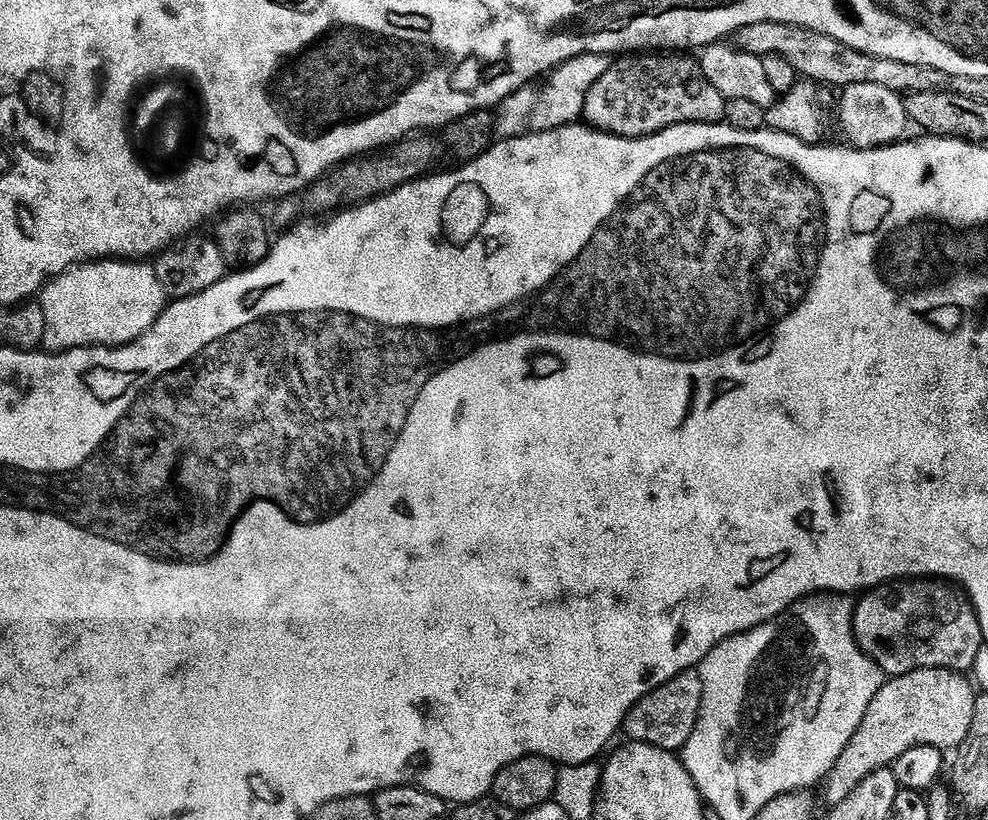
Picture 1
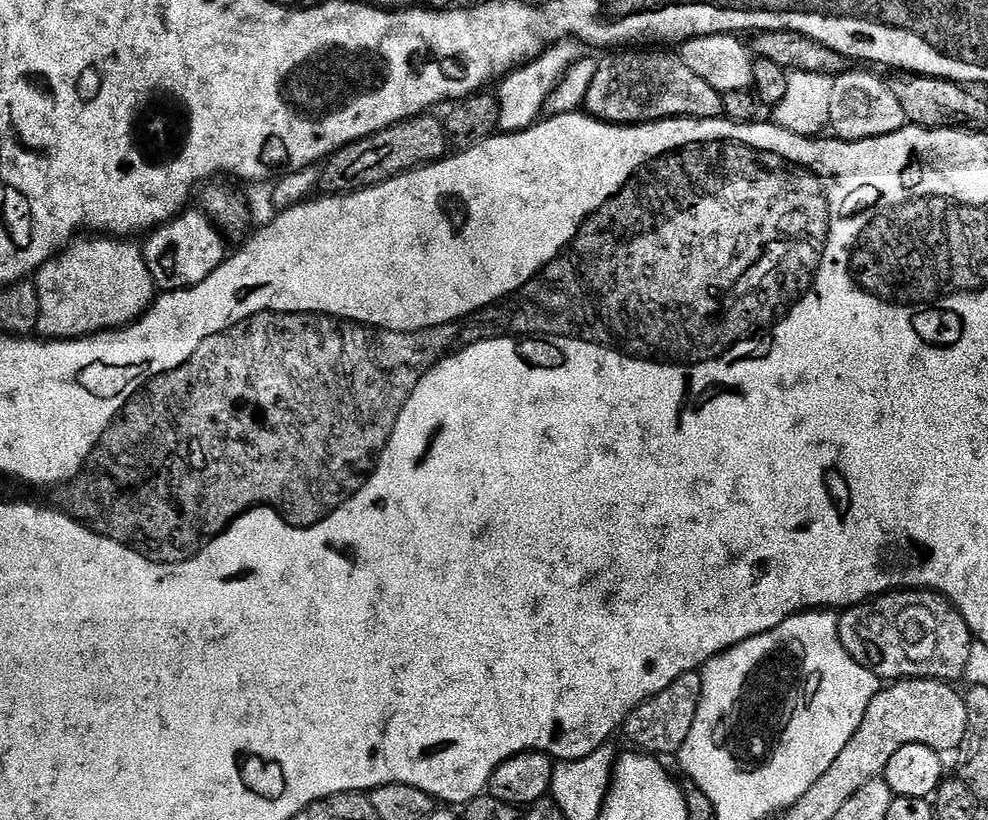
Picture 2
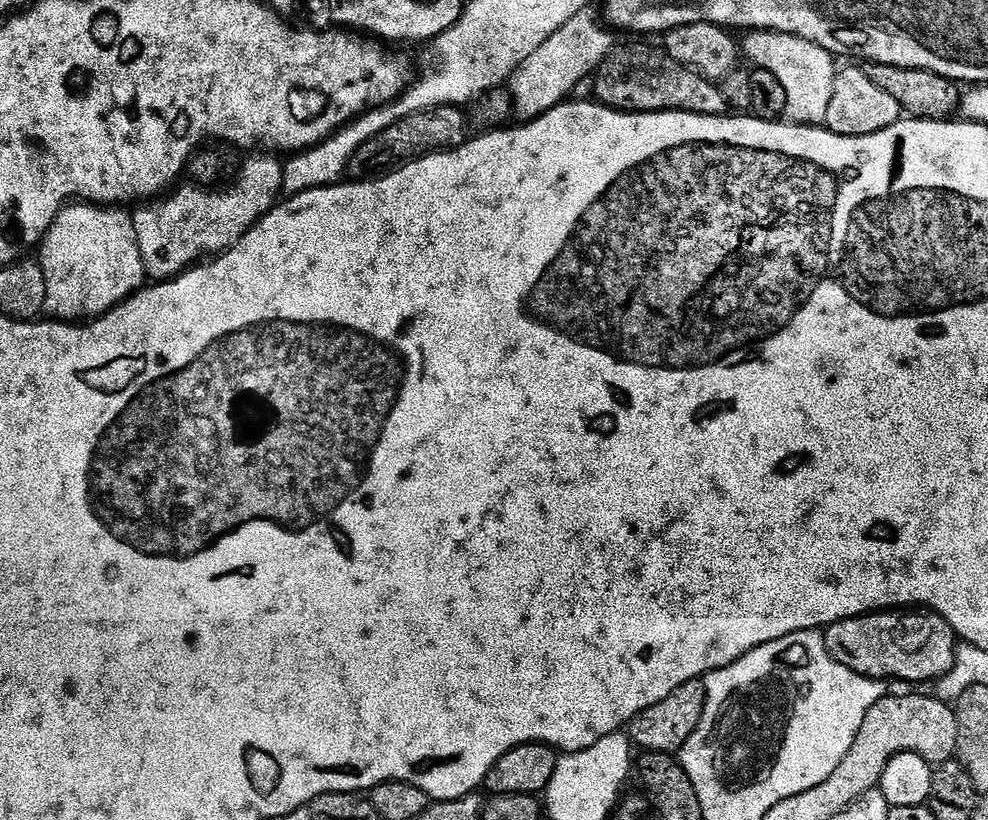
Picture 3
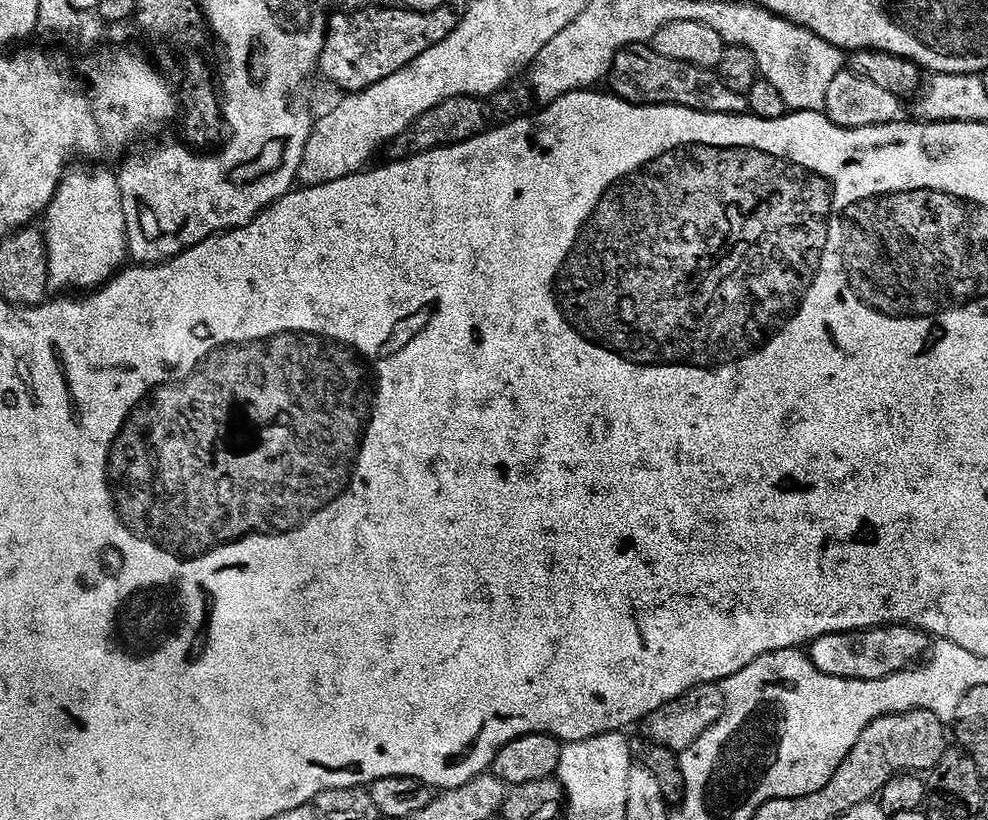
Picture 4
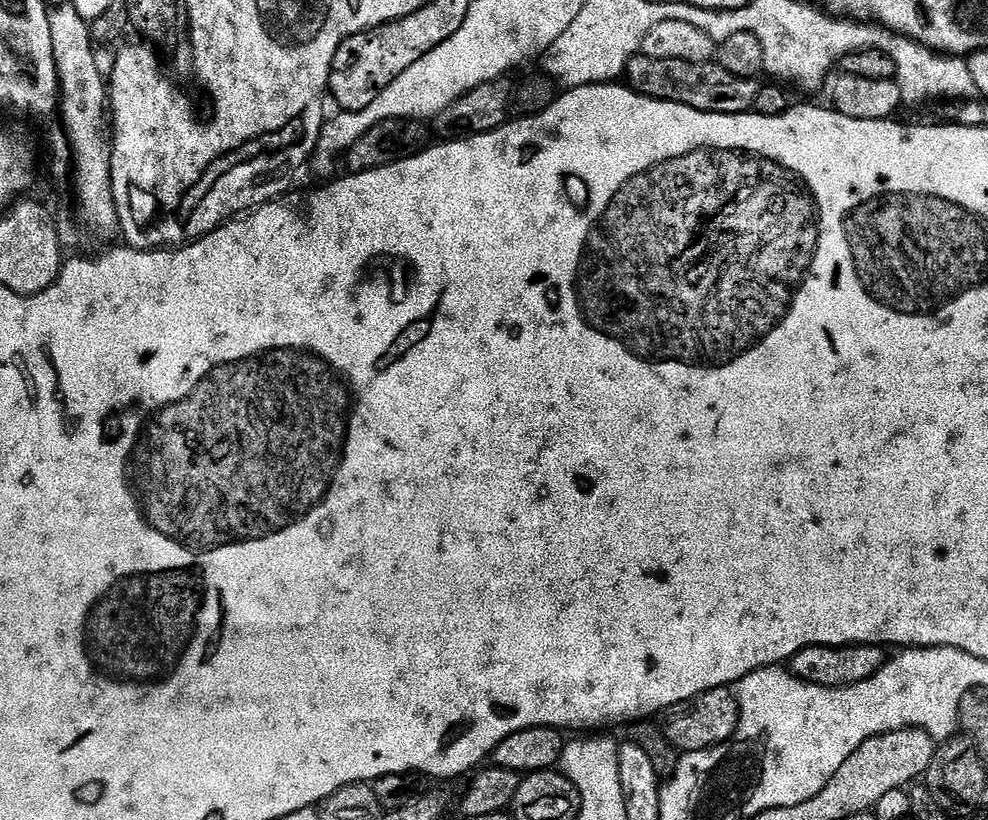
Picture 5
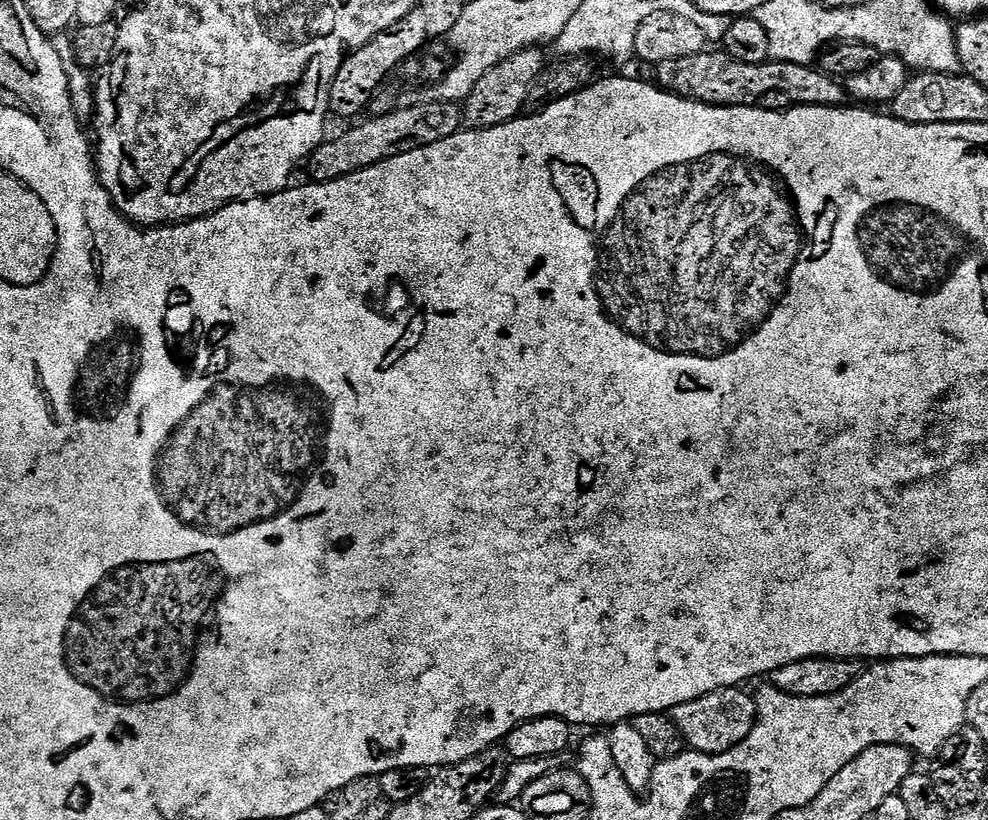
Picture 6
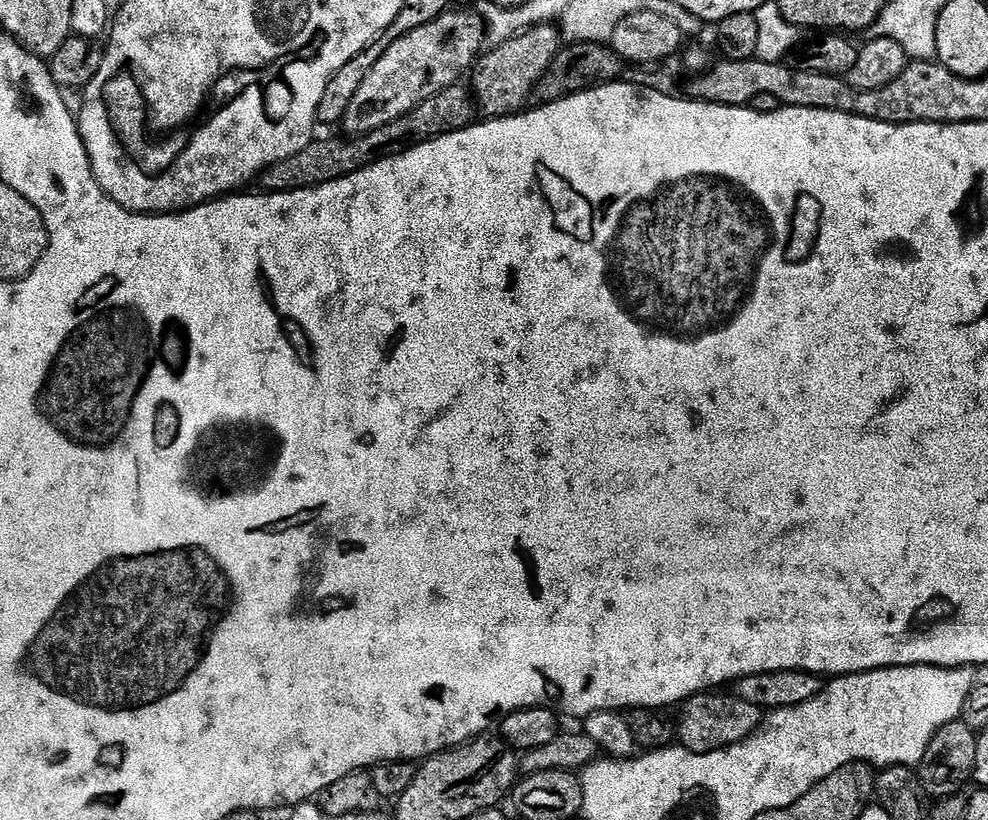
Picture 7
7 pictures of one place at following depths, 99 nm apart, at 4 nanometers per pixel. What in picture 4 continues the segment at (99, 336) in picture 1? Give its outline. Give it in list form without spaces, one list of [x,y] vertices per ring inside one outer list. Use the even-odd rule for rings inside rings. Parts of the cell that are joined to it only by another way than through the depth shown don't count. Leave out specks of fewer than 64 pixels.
[[[104,166],[84,167],[88,168],[73,167],[65,173],[42,220],[48,251],[48,286],[56,294],[87,294],[102,288],[130,260],[119,177]]]

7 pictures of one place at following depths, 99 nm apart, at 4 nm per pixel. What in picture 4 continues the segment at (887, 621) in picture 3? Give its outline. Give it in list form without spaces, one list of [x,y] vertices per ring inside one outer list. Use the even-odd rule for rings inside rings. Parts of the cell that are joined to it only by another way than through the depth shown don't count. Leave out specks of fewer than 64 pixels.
[[[887,624],[884,628],[867,628],[857,632],[831,632],[813,640],[807,645],[806,651],[814,666],[822,670],[822,674],[830,674],[830,678],[881,680],[921,663],[930,651],[930,637],[922,629],[909,628],[907,624]]]

